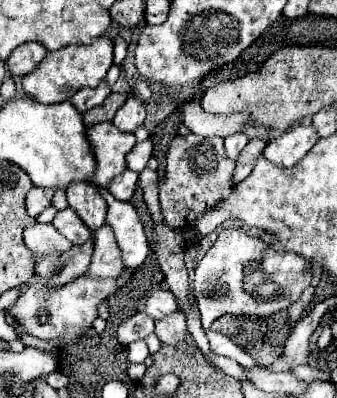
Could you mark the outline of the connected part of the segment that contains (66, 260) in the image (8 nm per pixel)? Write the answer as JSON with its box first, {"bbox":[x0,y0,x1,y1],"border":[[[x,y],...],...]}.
{"bbox":[48,237,94,287],"border":[[[90,237],[84,245],[72,245],[72,249],[64,251],[64,253],[60,255],[62,269],[60,269],[60,273],[48,283],[48,287],[64,285],[64,283],[68,283],[68,281],[72,281],[72,279],[84,275],[84,273],[88,271],[92,253],[94,253],[94,237]]]}

